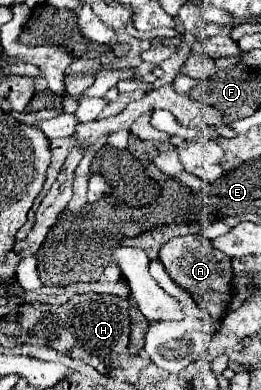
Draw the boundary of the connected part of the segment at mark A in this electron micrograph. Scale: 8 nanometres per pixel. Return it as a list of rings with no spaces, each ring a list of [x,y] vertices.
[[[185,235],[175,237],[169,243],[165,243],[159,251],[159,261],[165,265],[165,271],[169,277],[183,289],[187,289],[197,305],[207,309],[213,317],[223,317],[229,311],[229,299],[235,295],[233,291],[233,267],[231,257],[217,251],[205,235]]]

